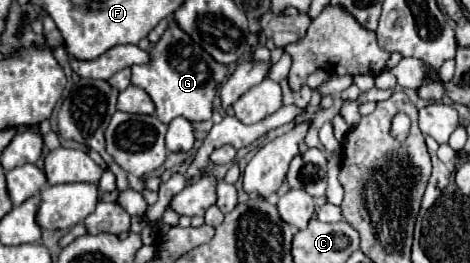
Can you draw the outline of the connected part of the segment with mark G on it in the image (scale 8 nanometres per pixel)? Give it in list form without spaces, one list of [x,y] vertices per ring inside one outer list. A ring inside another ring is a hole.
[[[173,17],[161,39],[149,49],[149,57],[149,63],[131,67],[131,83],[149,93],[157,107],[155,117],[163,123],[171,123],[175,117],[185,117],[191,123],[211,119],[213,99],[227,75],[227,67],[203,51]]]

